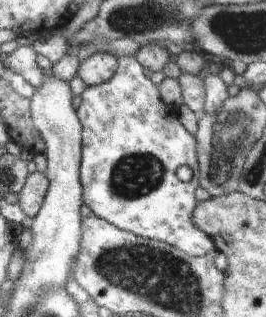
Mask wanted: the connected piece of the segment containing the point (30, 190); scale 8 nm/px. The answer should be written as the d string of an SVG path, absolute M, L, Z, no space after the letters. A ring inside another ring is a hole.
M31 173L25 181L25 185L19 191L18 205L25 213L26 223L32 221L43 207L44 198L47 196L49 181L45 173Z

